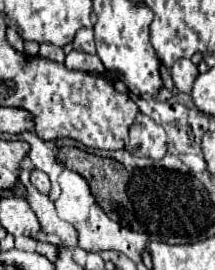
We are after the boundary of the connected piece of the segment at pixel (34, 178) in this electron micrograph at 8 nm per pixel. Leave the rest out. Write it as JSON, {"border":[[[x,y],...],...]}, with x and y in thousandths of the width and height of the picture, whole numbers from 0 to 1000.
{"border":[[[163,626],[163,633],[144,641],[144,678],[153,678],[153,693],[163,693],[181,715],[200,715],[200,722],[219,722],[228,700],[237,700],[228,656],[219,656],[200,633],[181,633],[181,626]]]}

